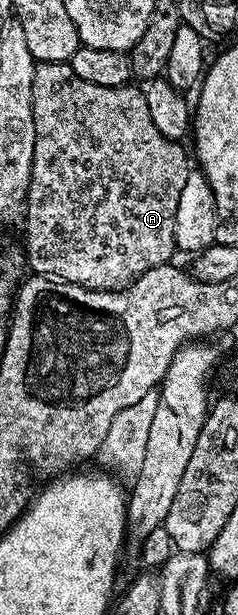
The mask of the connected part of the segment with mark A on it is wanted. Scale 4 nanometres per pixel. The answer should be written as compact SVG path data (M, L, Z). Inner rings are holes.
M37 62L35 68L35 80L33 81L33 119L35 120L35 148L33 149L33 163L31 164L31 176L29 177L29 197L25 200L25 213L23 218L23 227L25 226L25 258L29 261L29 266L34 275L43 278L55 278L62 282L74 282L76 286L86 286L88 290L123 290L129 283L141 278L143 272L147 272L156 266L166 265L170 261L169 258L175 254L177 250L177 242L175 240L175 208L179 208L179 195L183 193L183 184L187 184L187 176L191 169L189 158L185 155L184 145L180 141L173 141L163 136L155 128L155 123L151 120L150 109L147 108L147 100L145 99L144 89L138 88L136 85L116 86L115 88L103 88L99 84L90 84L87 80L82 80L80 76L75 76L75 72L69 66L68 62Z

